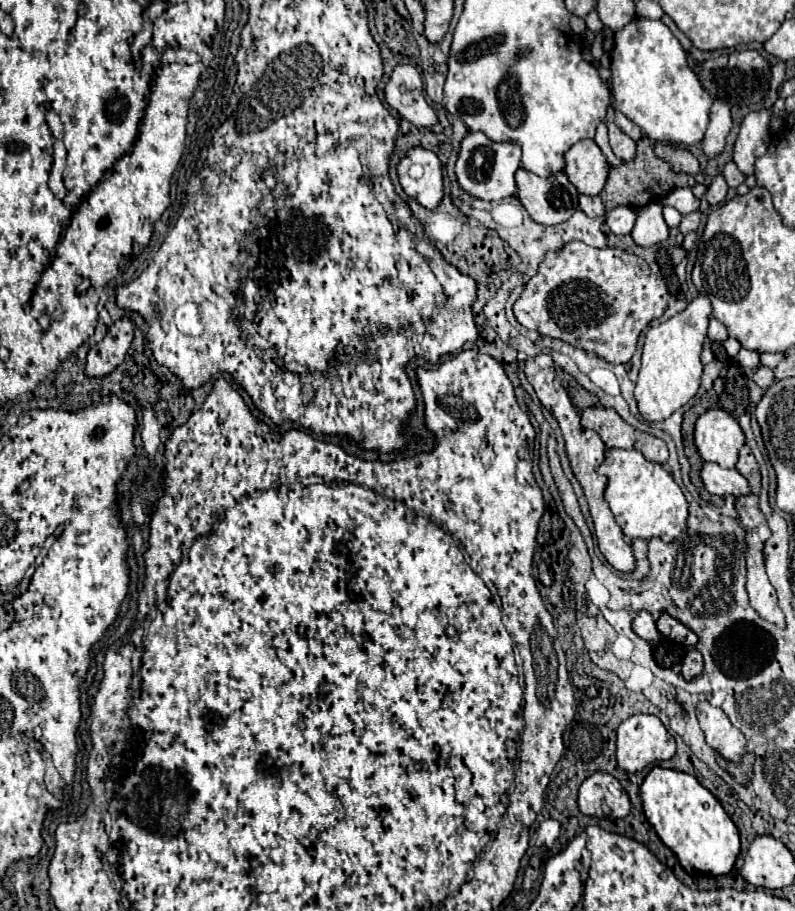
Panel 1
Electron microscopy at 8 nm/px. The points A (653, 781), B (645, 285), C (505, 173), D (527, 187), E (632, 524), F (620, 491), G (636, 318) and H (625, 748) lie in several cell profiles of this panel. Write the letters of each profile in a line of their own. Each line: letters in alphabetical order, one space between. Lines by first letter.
A
B G
C
D
E F
H

